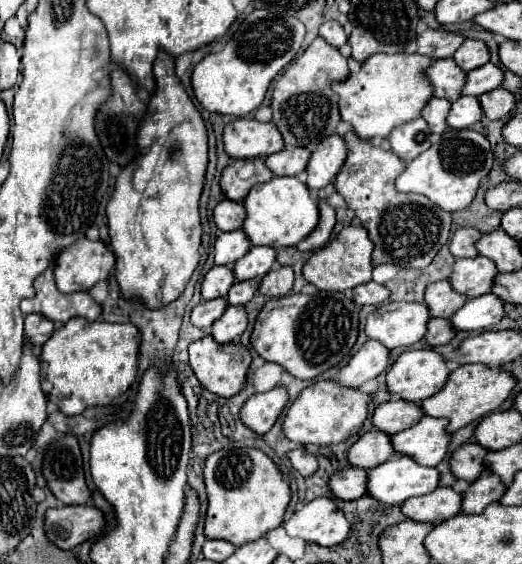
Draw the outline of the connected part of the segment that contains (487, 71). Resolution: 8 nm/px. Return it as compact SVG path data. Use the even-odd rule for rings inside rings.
M487 63L487 65L467 73L467 83L465 83L463 95L479 97L491 89L501 87L501 85L503 85L503 69L499 69L493 63Z

